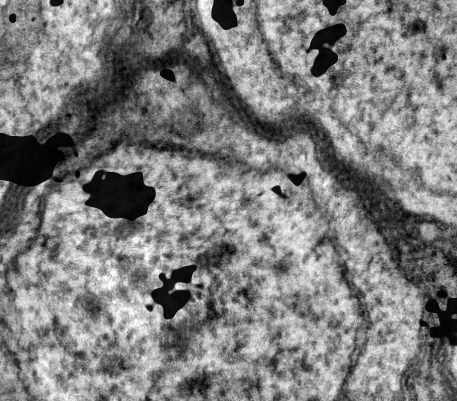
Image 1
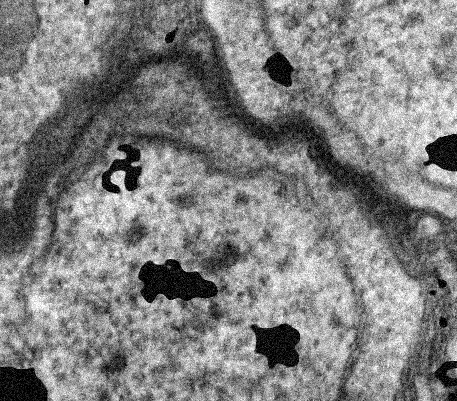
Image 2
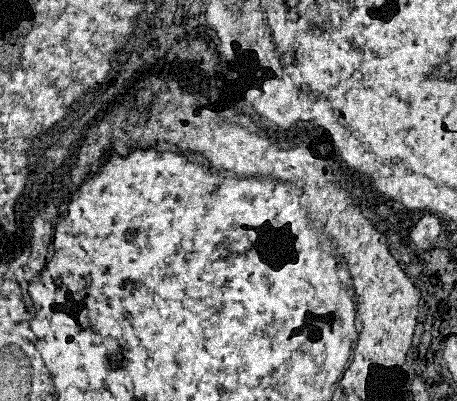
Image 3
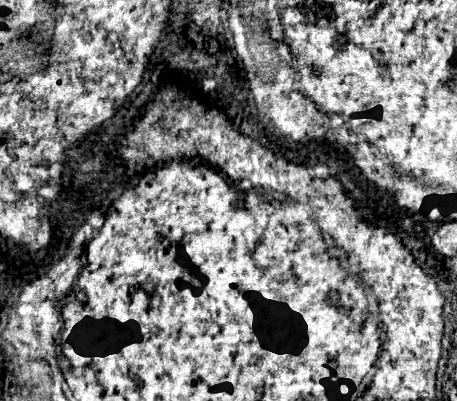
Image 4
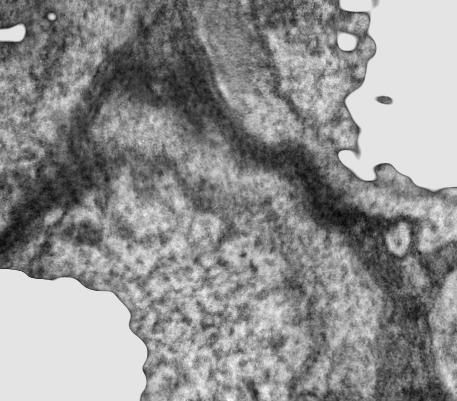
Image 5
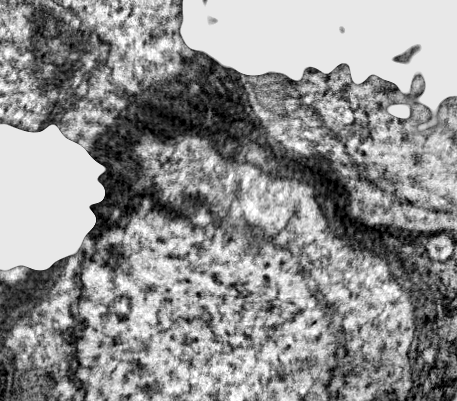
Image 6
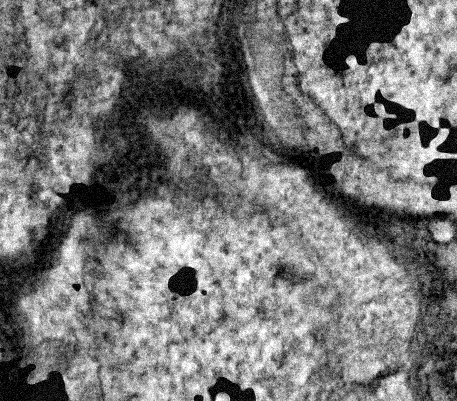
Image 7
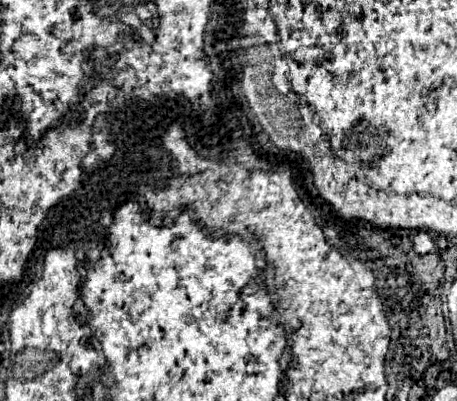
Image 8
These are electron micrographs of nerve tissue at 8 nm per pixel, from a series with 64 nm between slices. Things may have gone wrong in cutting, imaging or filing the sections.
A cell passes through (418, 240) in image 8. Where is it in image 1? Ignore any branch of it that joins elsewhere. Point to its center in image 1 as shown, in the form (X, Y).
(430, 231)

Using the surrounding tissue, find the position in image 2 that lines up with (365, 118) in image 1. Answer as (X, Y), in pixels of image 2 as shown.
(365, 113)

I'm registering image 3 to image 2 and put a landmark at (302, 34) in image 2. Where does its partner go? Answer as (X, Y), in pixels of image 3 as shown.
(304, 26)

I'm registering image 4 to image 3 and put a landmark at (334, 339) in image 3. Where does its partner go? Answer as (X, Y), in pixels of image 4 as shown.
(366, 348)

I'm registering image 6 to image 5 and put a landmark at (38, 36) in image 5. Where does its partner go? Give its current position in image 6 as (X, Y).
(68, 56)

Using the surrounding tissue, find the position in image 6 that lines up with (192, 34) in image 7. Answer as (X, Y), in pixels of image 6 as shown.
(193, 73)

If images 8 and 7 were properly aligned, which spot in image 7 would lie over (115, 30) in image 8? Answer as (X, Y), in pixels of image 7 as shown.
(130, 15)

